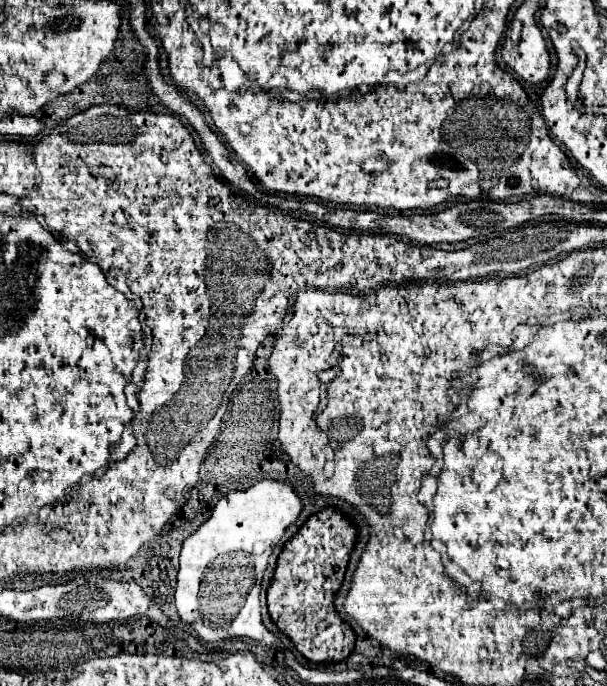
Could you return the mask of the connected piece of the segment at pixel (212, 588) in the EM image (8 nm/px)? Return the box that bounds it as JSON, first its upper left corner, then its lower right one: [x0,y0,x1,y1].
[174,479,300,645]

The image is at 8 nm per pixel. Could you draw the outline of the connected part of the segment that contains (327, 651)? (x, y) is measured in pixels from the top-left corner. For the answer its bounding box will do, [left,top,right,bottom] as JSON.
[266,509,354,663]

